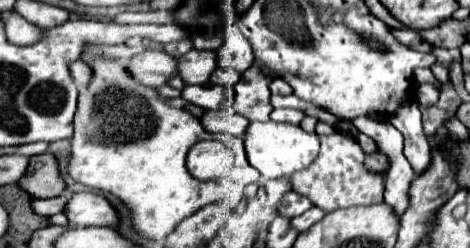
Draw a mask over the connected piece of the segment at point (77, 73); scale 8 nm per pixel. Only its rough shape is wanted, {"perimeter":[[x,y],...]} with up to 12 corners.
{"perimeter":[[83,60],[71,62],[73,80],[85,88],[91,80],[91,68]]}

